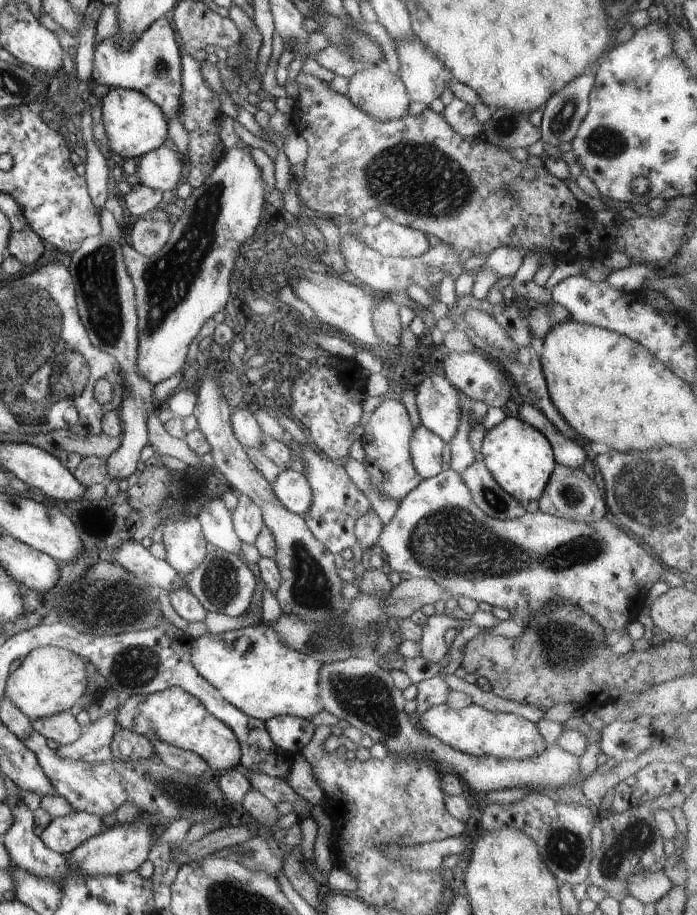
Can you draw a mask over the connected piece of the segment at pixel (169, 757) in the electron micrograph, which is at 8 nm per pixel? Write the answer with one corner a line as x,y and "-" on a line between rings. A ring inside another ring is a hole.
154,736
154,740
150,740
150,746
154,748
156,756
164,762
165,766
182,770
192,776
203,776
204,772
208,772
208,764
198,754
181,750
172,744
166,744
166,742
158,740
156,736

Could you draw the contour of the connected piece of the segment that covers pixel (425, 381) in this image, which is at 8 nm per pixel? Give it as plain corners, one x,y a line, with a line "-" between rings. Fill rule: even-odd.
425,371
415,390
422,426
448,444
460,424
460,396
456,388
444,376

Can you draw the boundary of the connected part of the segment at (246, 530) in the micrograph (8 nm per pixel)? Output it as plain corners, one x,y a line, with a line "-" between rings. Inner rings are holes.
239,494
238,498
238,506
232,512
234,530
242,543
254,545
265,526
262,510
258,509
258,506
244,494

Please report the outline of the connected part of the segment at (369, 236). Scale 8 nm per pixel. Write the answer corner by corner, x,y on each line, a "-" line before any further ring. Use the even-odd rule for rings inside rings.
386,218
374,227
365,225
362,219
352,219
351,224
344,229
351,231
352,236
364,244
368,242
372,250
386,257
418,258
430,248
428,238
420,230
396,224

